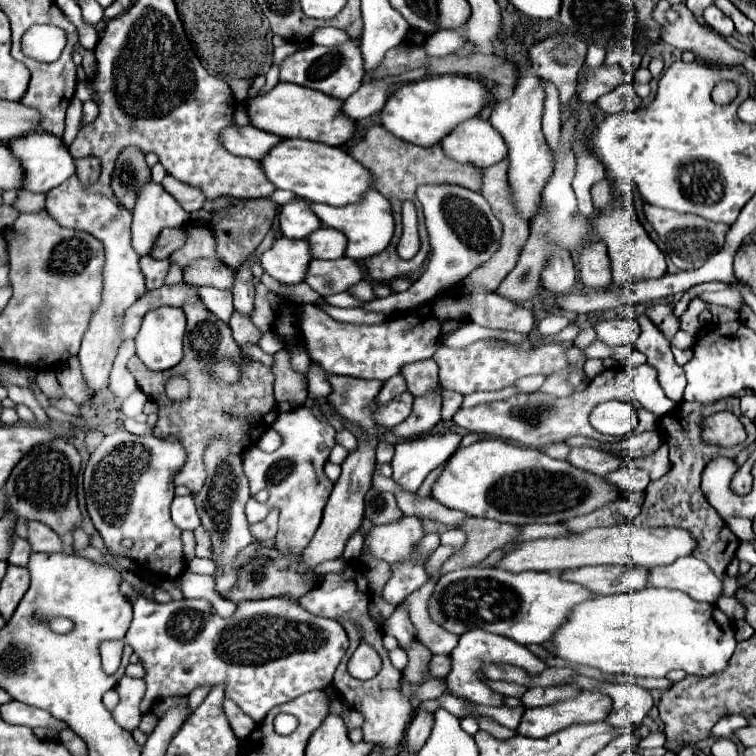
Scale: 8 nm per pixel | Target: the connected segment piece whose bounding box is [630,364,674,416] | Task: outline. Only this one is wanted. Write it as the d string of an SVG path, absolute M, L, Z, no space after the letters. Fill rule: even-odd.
M642 364L630 370L634 378L634 394L640 406L656 416L664 416L668 410L674 408L674 402L666 398L664 390L660 388L656 370L650 364Z

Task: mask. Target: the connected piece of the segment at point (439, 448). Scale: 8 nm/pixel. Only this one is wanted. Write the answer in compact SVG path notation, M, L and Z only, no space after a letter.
M456 432L444 434L424 434L418 438L402 440L396 444L396 454L392 460L392 478L406 490L416 492L424 478L446 462L452 452L460 446L462 436Z

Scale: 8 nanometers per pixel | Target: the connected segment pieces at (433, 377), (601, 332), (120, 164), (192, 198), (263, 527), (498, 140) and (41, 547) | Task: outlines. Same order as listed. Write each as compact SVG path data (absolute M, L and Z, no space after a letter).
M432 358L408 364L404 370L400 370L400 374L404 376L412 396L422 396L430 388L438 386L438 364Z
M614 318L602 320L594 326L598 340L606 342L608 346L620 346L620 344L634 344L640 336L640 326L635 319Z
M126 148L116 160L116 168L112 174L112 190L118 198L118 204L126 210L132 210L136 204L136 196L144 182L148 182L150 168L144 160L144 154L136 148Z
M170 174L162 180L162 186L164 186L166 192L170 192L170 194L178 200L178 204L180 204L186 212L200 210L200 208L204 206L204 202L206 202L204 194L202 194L198 188L188 186L188 184L176 180L176 178L170 176Z
M268 514L260 524L252 524L250 532L258 542L264 542L268 538L274 538L274 534L278 532L276 522L278 522L278 514Z
M480 116L460 122L442 138L440 146L448 158L458 160L460 164L474 164L478 168L488 168L508 154L502 136Z
M40 522L28 524L28 540L34 552L60 552L62 550L60 536L52 528Z

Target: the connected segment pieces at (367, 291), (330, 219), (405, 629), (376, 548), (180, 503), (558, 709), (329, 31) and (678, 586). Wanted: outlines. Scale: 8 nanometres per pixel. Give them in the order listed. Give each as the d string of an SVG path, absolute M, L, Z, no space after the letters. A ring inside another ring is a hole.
M361 280L358 284L351 286L348 292L352 292L353 296L360 296L366 302L368 300L376 300L371 284L366 280Z
M376 190L364 192L360 202L346 204L342 208L334 208L334 206L326 206L326 204L310 204L310 208L324 226L336 228L348 238L346 256L352 260L364 260L376 252L382 252L394 234L394 218L392 218L390 202Z
M402 604L396 608L396 612L384 622L384 632L394 636L402 648L408 648L416 642L416 628L412 628L412 622L402 608Z
M402 516L396 520L396 524L374 526L364 538L364 552L370 552L378 560L398 562L412 554L422 534L424 530L420 518Z
M176 496L172 502L172 520L180 530L196 530L200 526L200 518L194 506L194 498L188 496Z
M584 690L580 696L558 702L554 706L526 708L522 714L518 734L530 738L544 738L580 722L602 722L612 710L612 698L600 692Z
M318 28L312 36L312 42L320 46L338 46L348 42L348 34L338 28Z
M686 556L670 566L648 570L648 584L656 588L680 590L700 602L716 602L722 590L722 582L702 560Z

